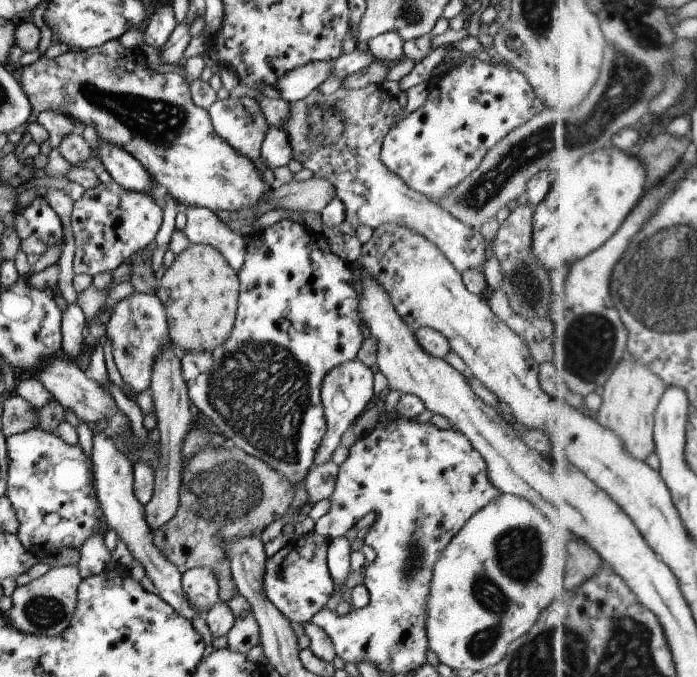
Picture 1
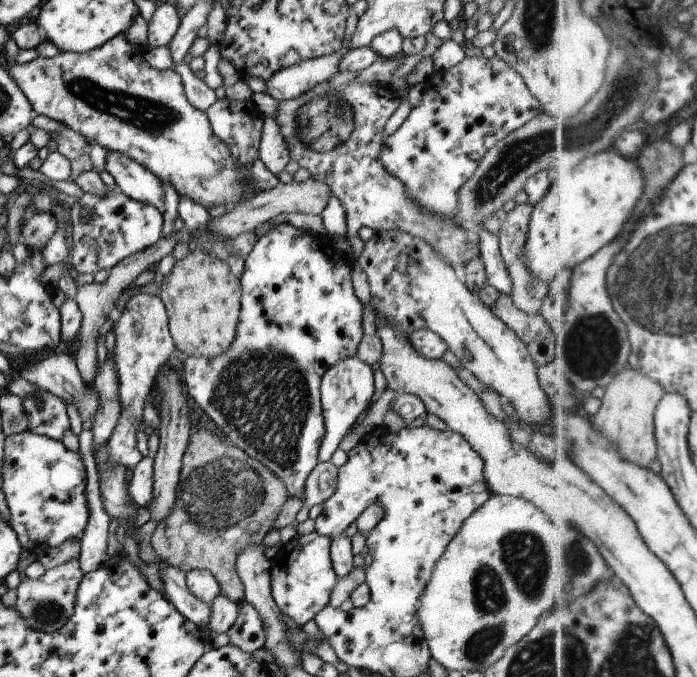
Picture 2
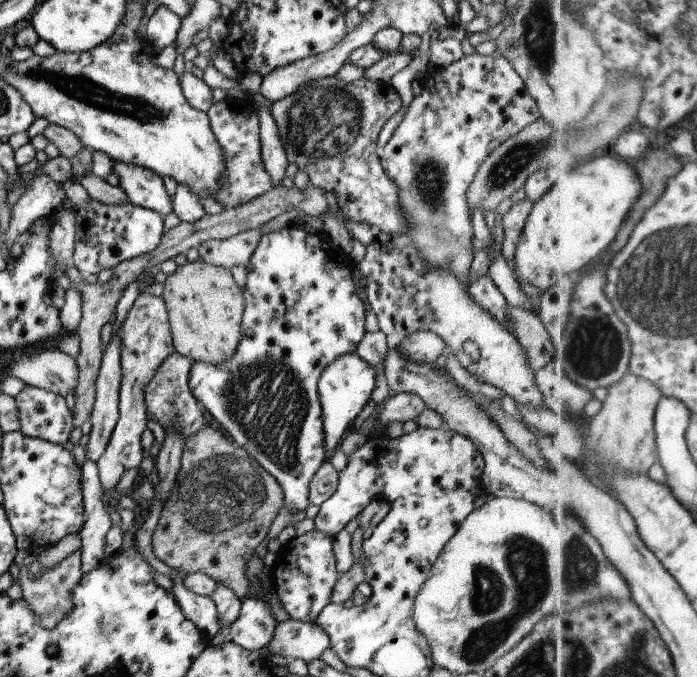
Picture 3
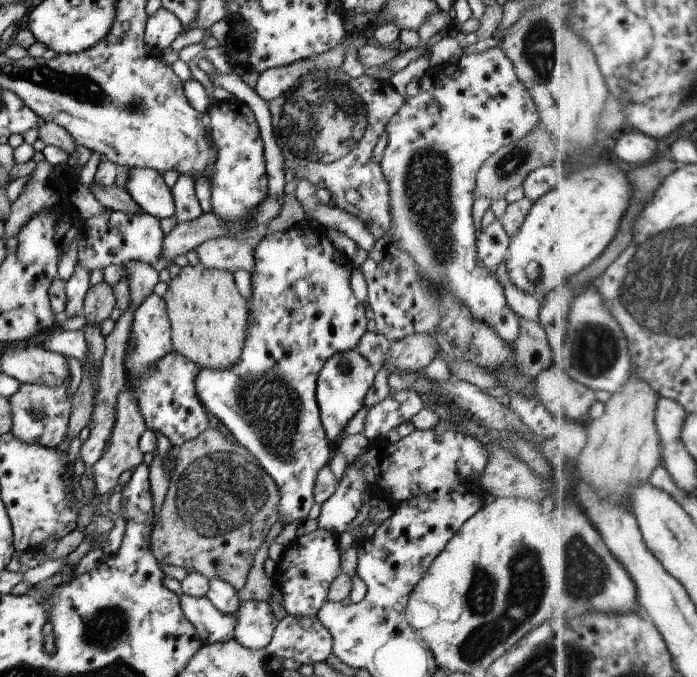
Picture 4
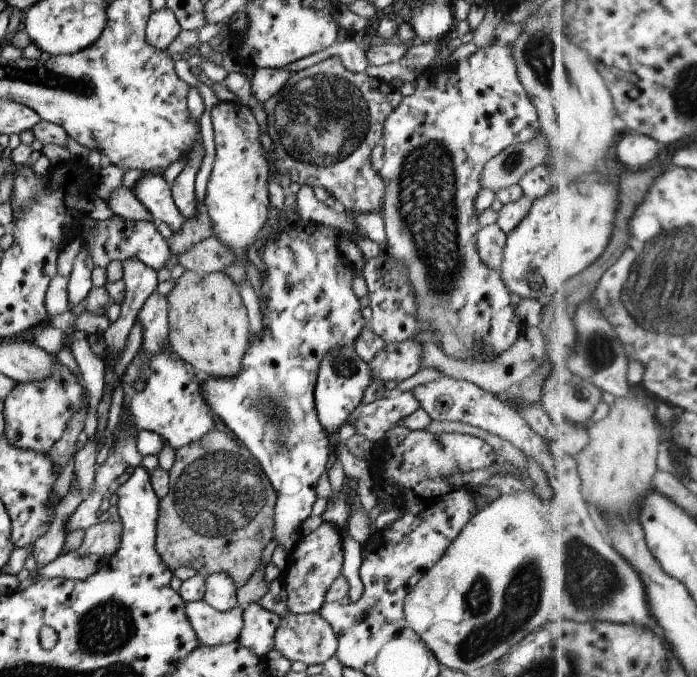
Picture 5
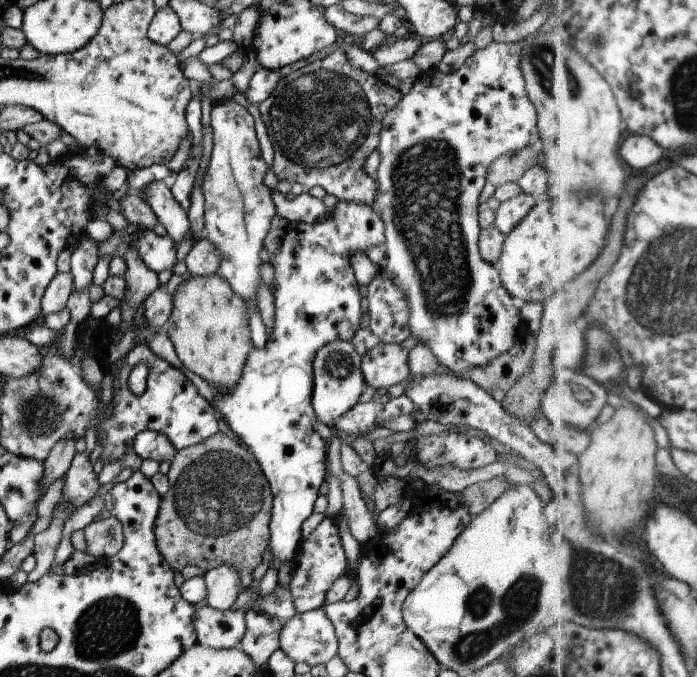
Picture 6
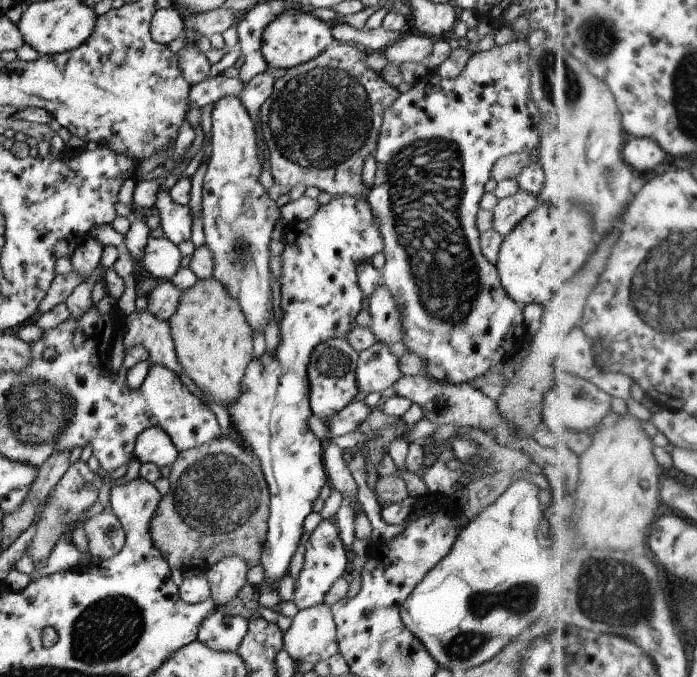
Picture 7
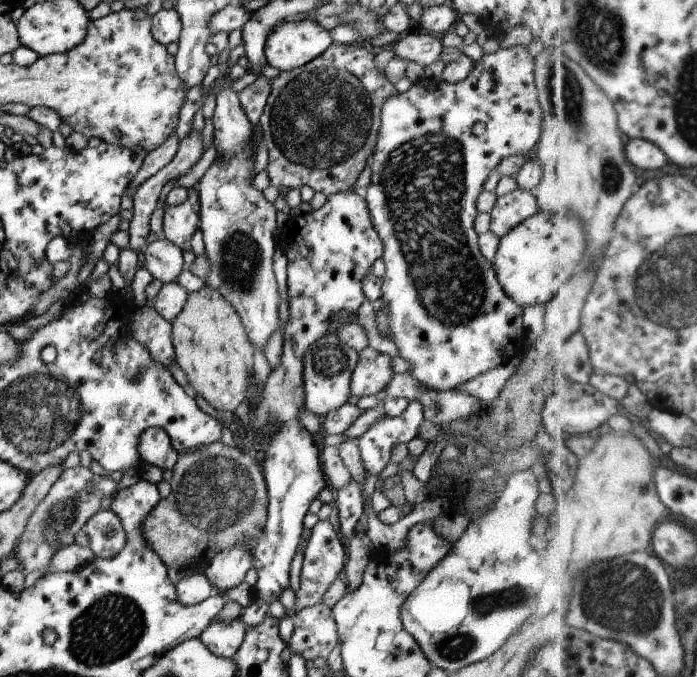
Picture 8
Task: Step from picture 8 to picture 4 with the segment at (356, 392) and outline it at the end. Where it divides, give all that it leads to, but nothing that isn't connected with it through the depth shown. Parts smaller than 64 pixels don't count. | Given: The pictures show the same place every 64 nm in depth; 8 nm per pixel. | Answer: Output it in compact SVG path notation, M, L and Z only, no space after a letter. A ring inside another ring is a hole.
M412 334L412 336L408 336L408 338L404 338L404 340L400 340L399 342L392 343L390 346L390 350L388 350L388 360L382 364L384 368L388 371L388 374L392 374L394 370L398 370L398 372L418 372L418 370L422 370L429 366L429 364L435 359L436 352L440 349L438 342L436 342L436 338L434 336L430 336L430 334Z

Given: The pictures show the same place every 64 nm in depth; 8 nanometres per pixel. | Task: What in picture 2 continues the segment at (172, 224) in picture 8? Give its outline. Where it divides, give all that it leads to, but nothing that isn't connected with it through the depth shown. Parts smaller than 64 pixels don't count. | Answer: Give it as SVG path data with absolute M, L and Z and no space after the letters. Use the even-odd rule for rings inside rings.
M120 152L107 154L105 170L114 177L116 188L128 198L150 204L163 214L165 207L160 178Z

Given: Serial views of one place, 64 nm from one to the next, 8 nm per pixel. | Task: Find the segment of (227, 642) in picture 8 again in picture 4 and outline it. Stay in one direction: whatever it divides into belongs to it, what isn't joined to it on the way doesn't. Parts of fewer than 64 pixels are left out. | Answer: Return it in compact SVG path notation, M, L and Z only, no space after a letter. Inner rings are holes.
M180 594L180 605L186 620L206 645L234 639L236 613L222 614L206 596L194 597Z

